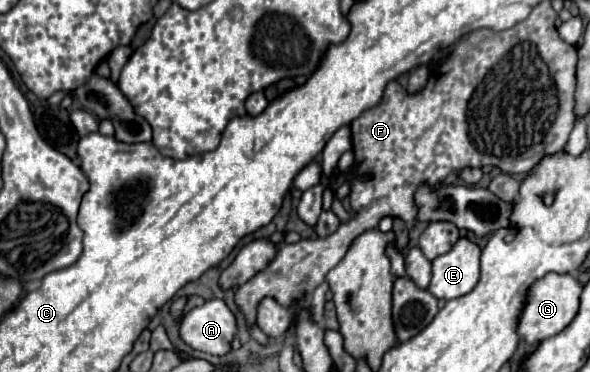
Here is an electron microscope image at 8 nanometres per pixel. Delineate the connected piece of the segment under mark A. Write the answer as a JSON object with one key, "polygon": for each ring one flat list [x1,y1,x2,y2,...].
{"polygon":[[207,300,183,316,179,334,193,350,225,356,237,336,237,318,223,300]]}

